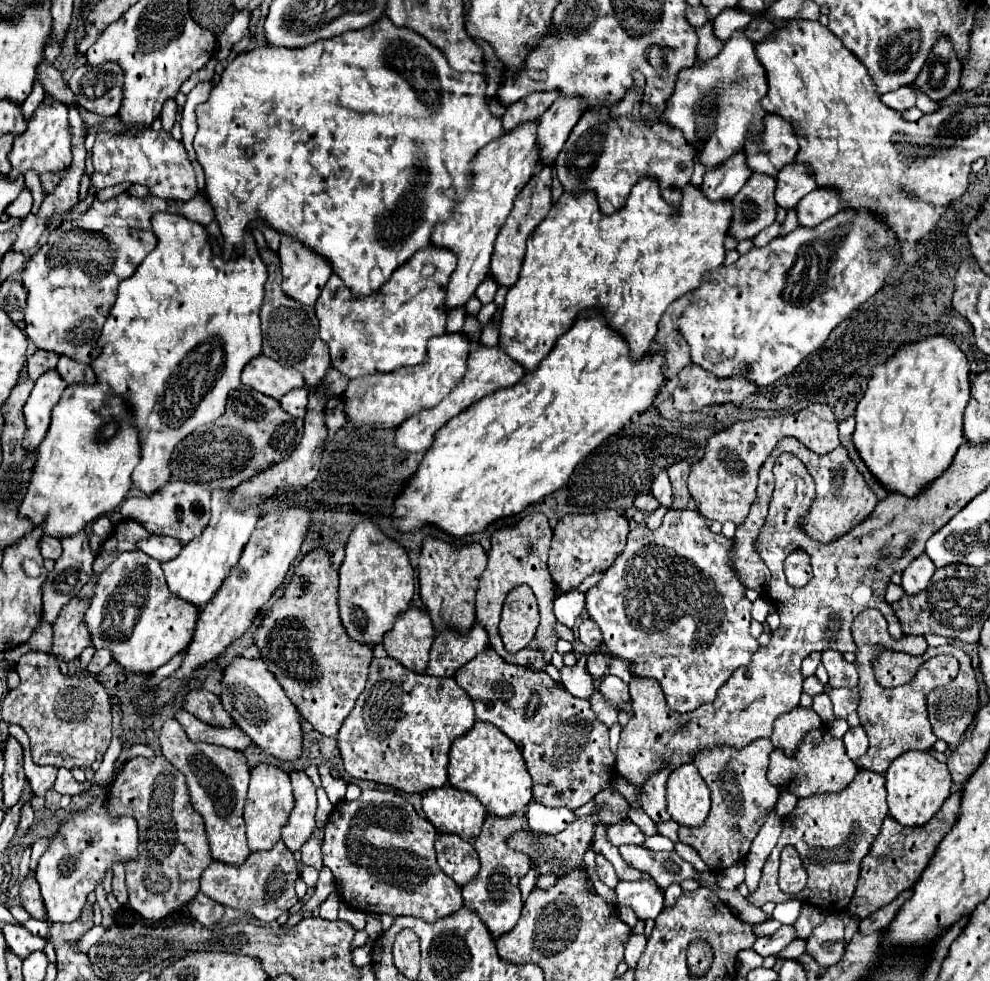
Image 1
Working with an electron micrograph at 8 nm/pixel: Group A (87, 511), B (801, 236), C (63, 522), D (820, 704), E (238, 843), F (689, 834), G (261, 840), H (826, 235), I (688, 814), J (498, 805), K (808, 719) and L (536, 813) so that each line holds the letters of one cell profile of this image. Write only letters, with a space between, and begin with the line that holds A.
A C
B H
D
E
F
G
I
J
K
L

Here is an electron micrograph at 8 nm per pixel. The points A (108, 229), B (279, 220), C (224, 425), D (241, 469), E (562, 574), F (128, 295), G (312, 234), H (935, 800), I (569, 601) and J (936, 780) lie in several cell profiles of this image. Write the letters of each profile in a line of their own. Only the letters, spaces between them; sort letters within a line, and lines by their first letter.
A
B G
C D
E
F
H J
I

